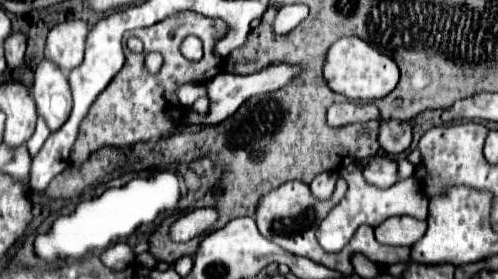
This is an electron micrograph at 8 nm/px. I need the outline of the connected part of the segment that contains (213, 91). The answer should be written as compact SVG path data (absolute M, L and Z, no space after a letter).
M278 63L272 67L262 69L260 73L252 73L252 75L230 75L230 73L218 73L214 79L210 79L206 83L208 87L208 97L210 97L210 113L206 117L198 117L194 111L188 113L188 117L184 119L182 125L186 127L202 127L202 125L216 125L220 121L224 121L226 117L234 115L238 111L238 107L248 101L254 95L262 95L262 93L272 93L278 91L286 85L290 85L298 75L302 73L300 65L290 65L290 63Z

